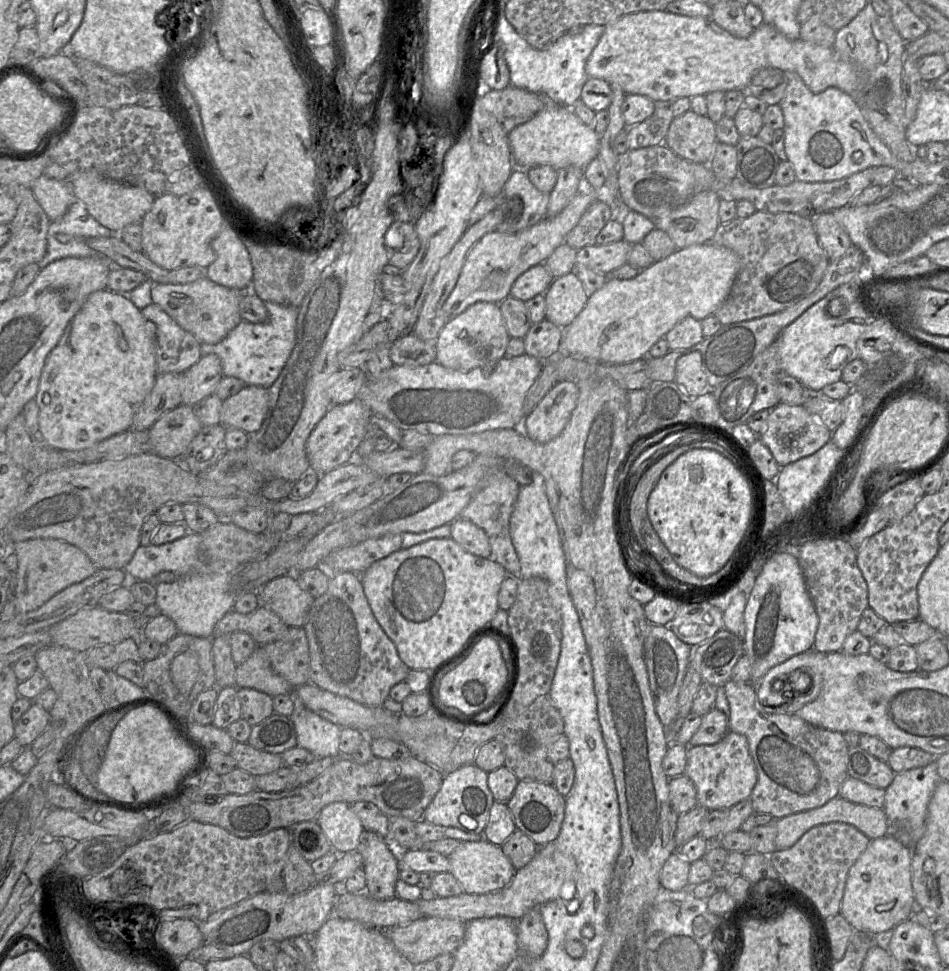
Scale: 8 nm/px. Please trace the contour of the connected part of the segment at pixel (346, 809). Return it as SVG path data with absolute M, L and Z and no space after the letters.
M333 802L326 805L316 817L316 822L334 852L344 854L357 850L364 828L351 804Z

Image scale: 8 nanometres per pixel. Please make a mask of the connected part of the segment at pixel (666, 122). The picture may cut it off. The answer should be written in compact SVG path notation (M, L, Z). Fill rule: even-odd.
M658 104L652 115L636 125L625 125L628 149L638 149L664 143L674 118L669 104Z

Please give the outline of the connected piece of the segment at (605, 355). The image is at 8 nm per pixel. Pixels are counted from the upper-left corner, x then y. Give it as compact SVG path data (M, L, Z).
M709 241L677 249L668 257L641 269L632 279L608 277L605 284L589 296L572 323L563 329L559 353L611 364L644 358L650 348L684 318L693 317L702 321L714 315L729 295L739 268L740 261L733 250Z

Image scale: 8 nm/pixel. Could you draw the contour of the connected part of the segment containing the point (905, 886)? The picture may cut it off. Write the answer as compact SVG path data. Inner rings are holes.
M892 834L871 839L847 874L840 913L855 931L882 934L909 919L915 911L911 883L912 850Z

